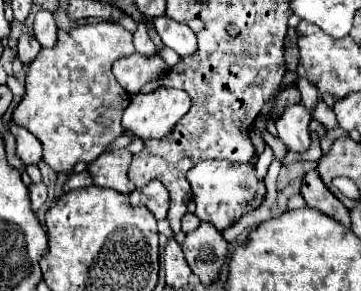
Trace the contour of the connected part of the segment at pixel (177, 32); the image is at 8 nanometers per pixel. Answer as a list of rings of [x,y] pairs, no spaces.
[[[169,16],[155,18],[153,26],[155,26],[157,34],[161,36],[163,44],[173,48],[179,56],[187,56],[197,50],[197,38],[189,26],[179,24],[179,22],[171,20]]]

